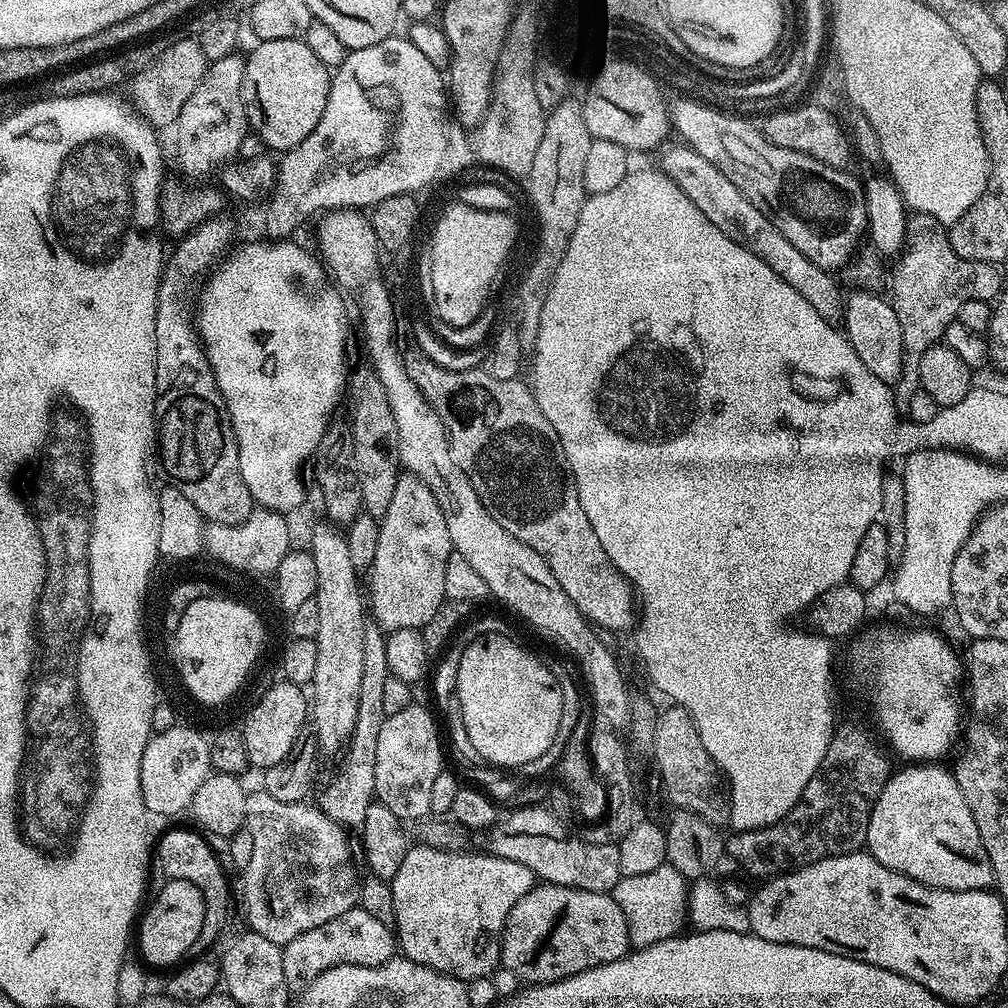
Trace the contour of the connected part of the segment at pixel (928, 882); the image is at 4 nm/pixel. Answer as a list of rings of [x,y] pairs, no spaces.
[[[936,762],[908,765],[901,772],[893,771],[876,800],[870,814],[867,851],[882,866],[931,888],[955,892],[987,889],[993,883],[990,858],[955,775]]]

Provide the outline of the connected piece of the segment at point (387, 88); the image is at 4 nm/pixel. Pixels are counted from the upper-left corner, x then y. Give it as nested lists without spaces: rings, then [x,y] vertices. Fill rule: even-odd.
[[[393,34],[380,44],[351,49],[345,55],[342,66],[331,73],[326,110],[322,110],[318,126],[298,146],[279,157],[276,191],[267,208],[272,211],[272,220],[280,220],[290,236],[304,216],[315,217],[333,210],[368,210],[388,198],[419,193],[419,188],[441,175],[445,147],[450,142],[444,129],[446,80],[437,64],[398,36]]]

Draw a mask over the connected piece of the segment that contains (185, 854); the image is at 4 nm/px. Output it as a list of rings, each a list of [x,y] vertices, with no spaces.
[[[172,828],[160,840],[156,848],[156,856],[160,859],[160,868],[169,880],[185,880],[194,882],[198,890],[202,890],[202,898],[206,906],[206,920],[202,922],[202,934],[198,934],[198,942],[194,942],[191,955],[203,957],[204,952],[220,936],[220,923],[228,916],[228,880],[229,873],[224,872],[219,858],[212,849],[211,843],[199,831],[191,832],[188,828]]]

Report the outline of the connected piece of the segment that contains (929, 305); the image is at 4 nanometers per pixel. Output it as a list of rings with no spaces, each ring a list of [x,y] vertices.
[[[917,212],[909,215],[904,247],[899,253],[896,277],[892,280],[890,303],[898,314],[898,326],[902,326],[902,374],[892,388],[892,397],[897,416],[907,417],[910,402],[920,387],[920,363],[922,354],[930,346],[941,343],[946,326],[956,320],[962,302],[971,300],[995,301],[1002,291],[1001,269],[994,264],[967,260],[954,250],[948,237],[949,229],[930,214]]]

